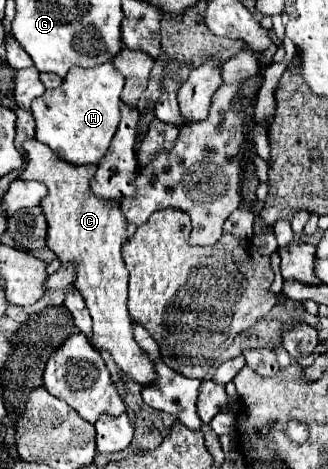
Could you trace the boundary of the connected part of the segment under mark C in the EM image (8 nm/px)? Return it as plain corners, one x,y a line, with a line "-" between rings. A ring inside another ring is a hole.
35,138
25,140
23,150
27,154
27,166
19,174
19,180
31,178
43,182
49,190
47,196
41,200
41,208
49,224
47,246
57,254
61,262
77,264
75,286
85,298
85,304
93,318
93,346
99,352
107,350
123,372
127,372
139,384
147,386
157,376
153,374
153,362
149,360
147,352
141,350
133,340
131,318
127,312
129,274
121,258
121,248
127,242
127,222
117,202
97,198
91,192
89,182
97,170
95,164
73,166
69,162
63,162
49,146
37,142

